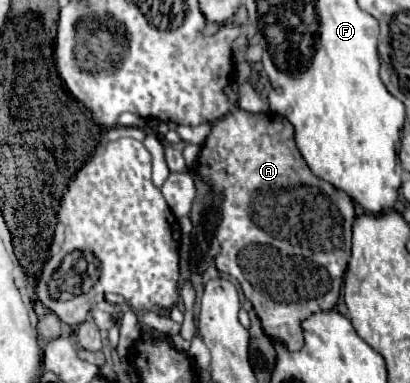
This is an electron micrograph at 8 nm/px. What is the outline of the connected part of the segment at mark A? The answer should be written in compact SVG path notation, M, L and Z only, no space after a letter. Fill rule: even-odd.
M235 108L231 110L227 116L219 118L215 124L213 124L213 130L211 134L207 136L203 148L201 148L201 154L199 154L199 160L197 160L197 166L195 170L207 180L207 162L217 162L217 178L215 182L219 186L223 186L223 218L221 218L221 224L217 228L217 240L221 244L221 252L217 254L215 258L215 266L221 274L225 276L231 276L235 278L239 284L241 284L241 290L243 294L251 300L253 304L253 310L257 312L259 320L261 320L261 326L265 330L265 334L273 340L273 342L281 342L287 346L287 350L301 350L303 348L303 320L317 314L317 312L329 312L337 306L339 302L339 292L341 292L341 284L343 284L343 274L347 270L347 262L351 258L351 236L353 236L353 222L355 222L355 206L353 206L353 200L343 192L343 190L337 190L335 186L331 186L329 182L317 178L309 166L305 164L305 160L301 158L297 146L295 146L295 140L293 140L293 126L287 118L279 116L279 114L251 114L251 112L245 112L241 108Z

